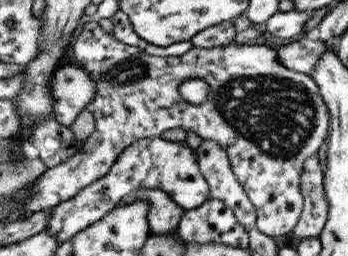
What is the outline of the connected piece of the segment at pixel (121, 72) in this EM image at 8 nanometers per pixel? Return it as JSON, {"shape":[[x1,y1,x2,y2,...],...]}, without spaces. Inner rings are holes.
{"shape":[[95,20,82,25,81,35,75,37,73,42,70,59,95,80,96,92,86,110,93,114,96,130,83,141,79,152,65,162,48,168,35,179,27,201,18,209,21,213,41,212,75,197,85,187,105,177,124,148,129,148,137,140,161,136,168,129,181,127,186,132,193,131,202,139,218,143,225,150,231,169,255,207,256,227,261,233,276,237,294,231,305,205,301,189,302,168,308,157,317,155,328,136,330,114,314,78,284,66,278,50,265,44,233,43,211,49,193,46,179,57,153,56,107,34],[194,79,202,79,210,87,210,95,201,105,193,105,181,94,181,85]]}

